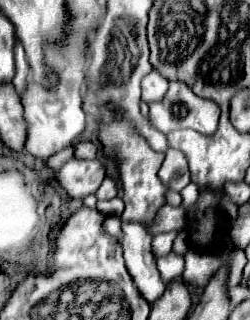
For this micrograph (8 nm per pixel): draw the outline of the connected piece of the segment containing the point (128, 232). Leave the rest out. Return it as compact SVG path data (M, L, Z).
M123 223L123 253L125 265L133 279L133 285L147 303L159 299L165 291L165 283L155 267L155 257L151 251L151 235L139 223Z

